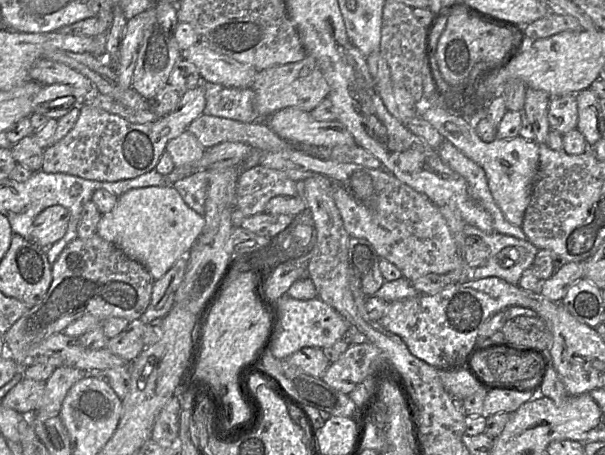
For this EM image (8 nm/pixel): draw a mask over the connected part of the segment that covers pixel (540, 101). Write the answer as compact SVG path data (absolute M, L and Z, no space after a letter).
M526 88L522 112L533 130L533 141L537 144L544 144L546 142L551 129L548 123L548 104L549 96L547 93L541 90Z

